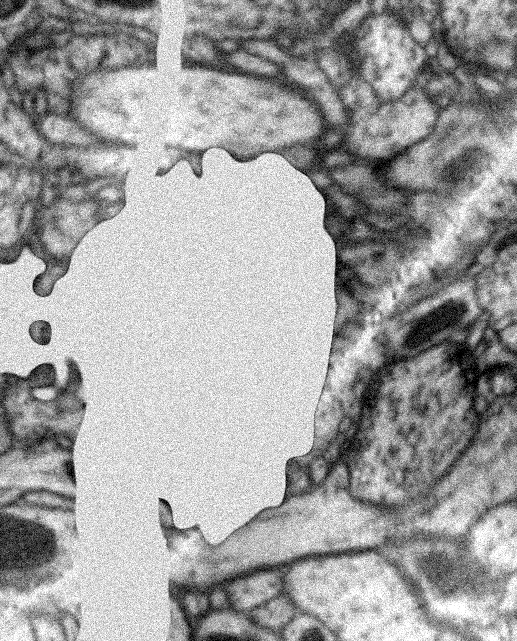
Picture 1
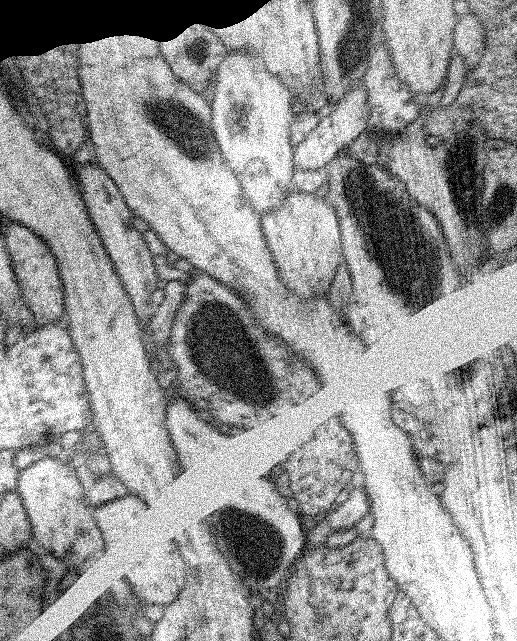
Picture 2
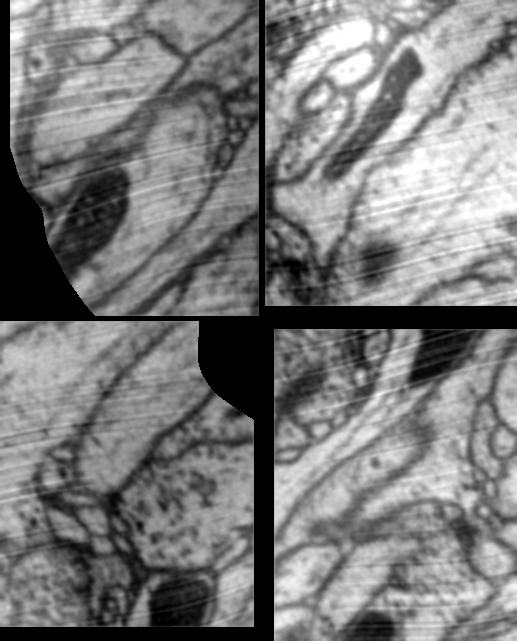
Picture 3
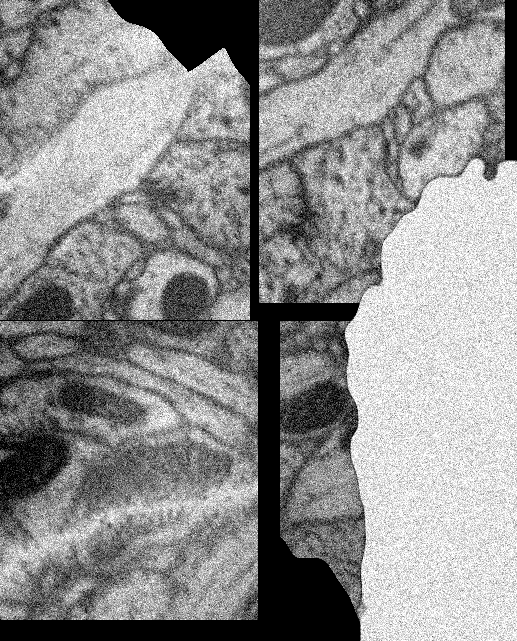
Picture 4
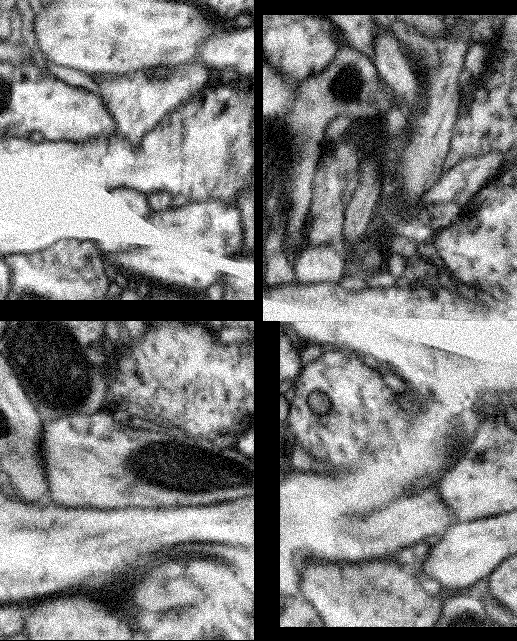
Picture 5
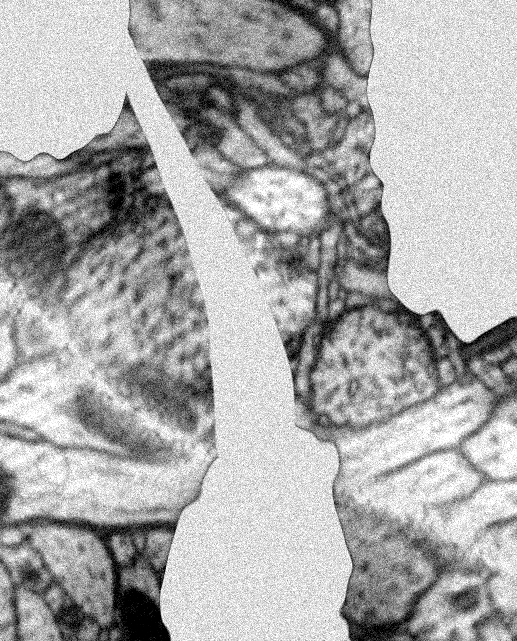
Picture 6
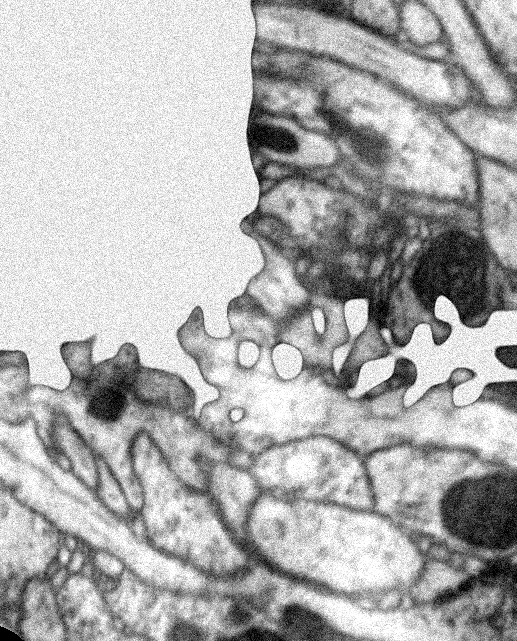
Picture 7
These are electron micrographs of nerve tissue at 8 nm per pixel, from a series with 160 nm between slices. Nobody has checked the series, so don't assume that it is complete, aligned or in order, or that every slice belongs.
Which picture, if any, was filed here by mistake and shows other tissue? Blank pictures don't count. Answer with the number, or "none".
none

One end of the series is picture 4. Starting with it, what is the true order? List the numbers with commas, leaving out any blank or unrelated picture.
4, 2, 3, 7, 5, 6, 1

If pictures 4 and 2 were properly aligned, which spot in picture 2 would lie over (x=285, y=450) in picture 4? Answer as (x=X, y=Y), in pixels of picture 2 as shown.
(x=205, y=74)

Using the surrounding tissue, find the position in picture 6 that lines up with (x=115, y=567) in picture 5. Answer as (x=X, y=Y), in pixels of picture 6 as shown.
(x=106, y=514)

